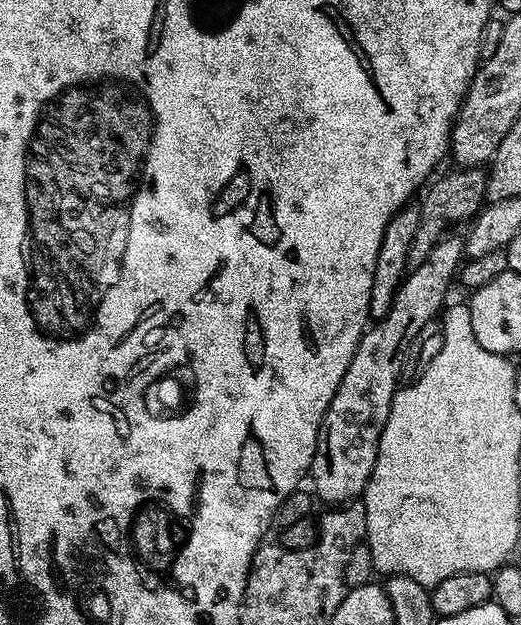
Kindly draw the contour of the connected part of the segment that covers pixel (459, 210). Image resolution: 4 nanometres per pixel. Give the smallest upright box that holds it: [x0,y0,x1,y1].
[408,168,485,268]

